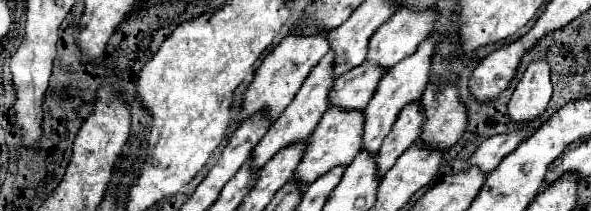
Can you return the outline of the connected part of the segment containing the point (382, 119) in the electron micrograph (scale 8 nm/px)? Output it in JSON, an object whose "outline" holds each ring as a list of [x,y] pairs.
{"outline":[[[430,36],[426,38],[418,50],[404,58],[404,62],[398,62],[396,66],[392,66],[390,70],[386,70],[386,74],[380,78],[378,82],[378,88],[374,92],[374,96],[370,98],[368,106],[362,110],[364,114],[364,136],[362,136],[362,150],[368,152],[368,154],[376,154],[376,150],[380,148],[384,136],[390,132],[392,124],[396,122],[400,110],[410,104],[410,102],[416,102],[424,88],[426,88],[426,82],[428,82],[428,70],[430,70],[430,64],[432,64],[432,54],[436,50],[436,44],[438,44],[440,36]]]}

